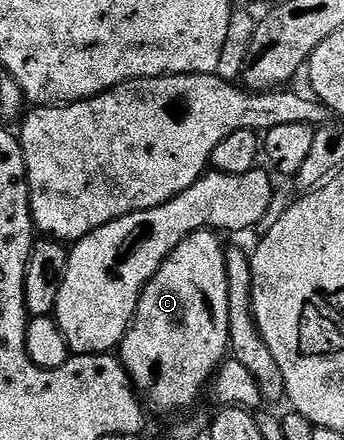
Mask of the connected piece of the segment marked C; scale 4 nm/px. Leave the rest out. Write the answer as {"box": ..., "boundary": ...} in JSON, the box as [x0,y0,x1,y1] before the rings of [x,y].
{"box":[119,228,230,414],"boundary":[[[209,228],[197,230],[172,250],[159,272],[155,272],[153,279],[143,288],[133,322],[119,347],[119,357],[133,382],[133,389],[150,407],[153,405],[165,414],[195,405],[230,353],[229,285],[225,267],[227,246],[221,243],[220,237],[220,233]]]}

